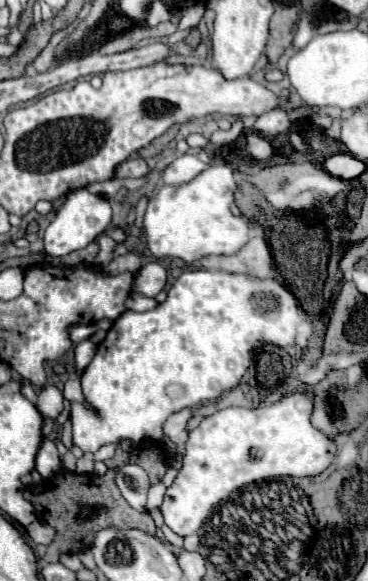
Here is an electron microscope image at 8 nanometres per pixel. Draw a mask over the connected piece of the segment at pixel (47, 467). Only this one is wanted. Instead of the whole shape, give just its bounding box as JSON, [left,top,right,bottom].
[35,437,61,477]

